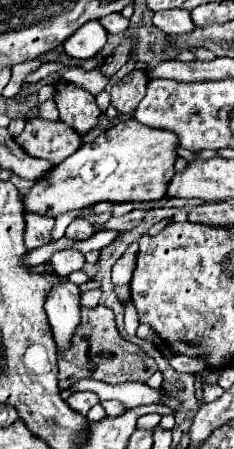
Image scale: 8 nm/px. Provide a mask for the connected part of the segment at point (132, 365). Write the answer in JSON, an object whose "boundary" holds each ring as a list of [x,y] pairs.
{"boundary":[[[95,307],[81,311],[81,323],[77,335],[73,337],[73,345],[65,355],[59,355],[59,389],[69,389],[75,381],[93,377],[105,383],[125,383],[125,381],[141,381],[145,383],[157,371],[155,359],[151,359],[141,347],[123,339],[115,325],[115,315],[109,307]]]}

